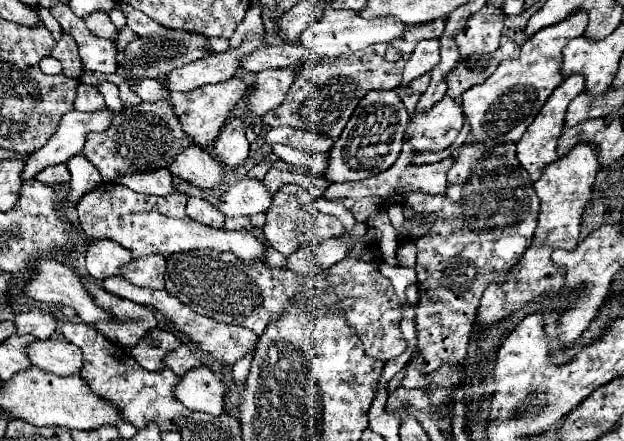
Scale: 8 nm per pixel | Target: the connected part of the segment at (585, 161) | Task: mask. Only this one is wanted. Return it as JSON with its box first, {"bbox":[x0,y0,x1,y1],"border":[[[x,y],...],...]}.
{"bbox":[478,143,598,325],"border":[[[576,143],[568,155],[560,157],[558,161],[546,165],[542,169],[542,177],[534,181],[534,189],[540,197],[540,215],[538,215],[538,225],[534,231],[532,245],[524,251],[522,259],[506,273],[506,281],[488,285],[480,299],[478,307],[478,325],[494,323],[500,321],[502,317],[514,313],[528,301],[532,301],[538,295],[544,295],[546,291],[558,291],[564,287],[564,267],[558,267],[552,263],[550,255],[554,247],[568,249],[578,245],[580,237],[580,221],[582,221],[582,211],[592,197],[592,185],[598,173],[598,147],[592,143]]]}

